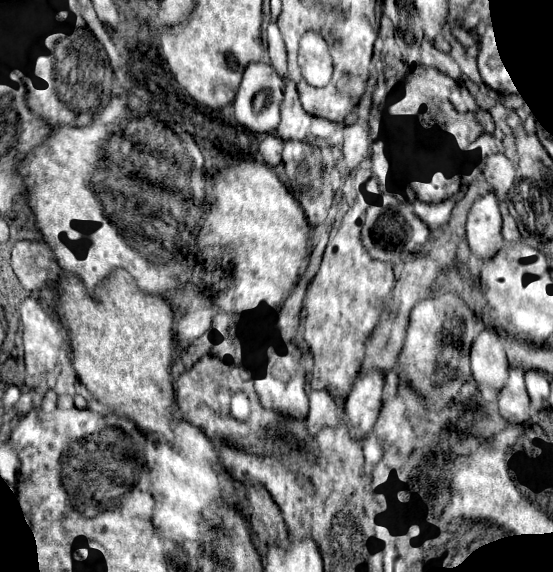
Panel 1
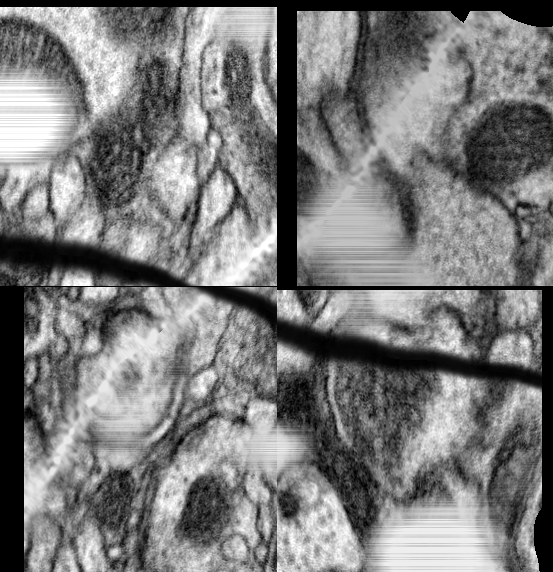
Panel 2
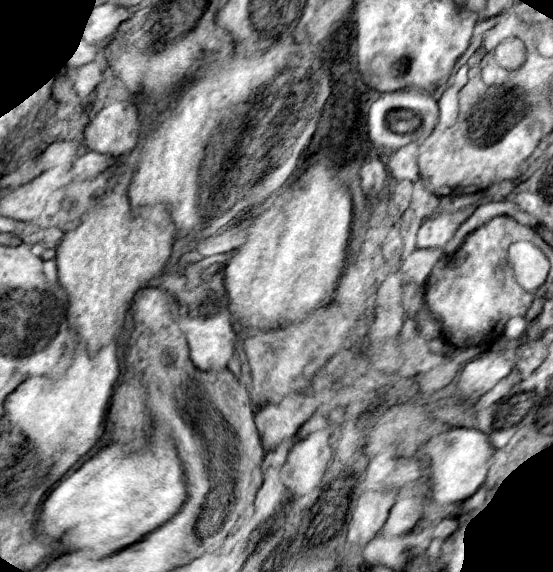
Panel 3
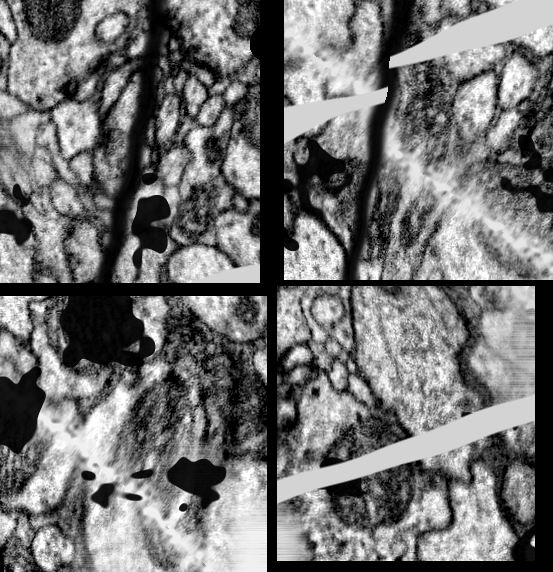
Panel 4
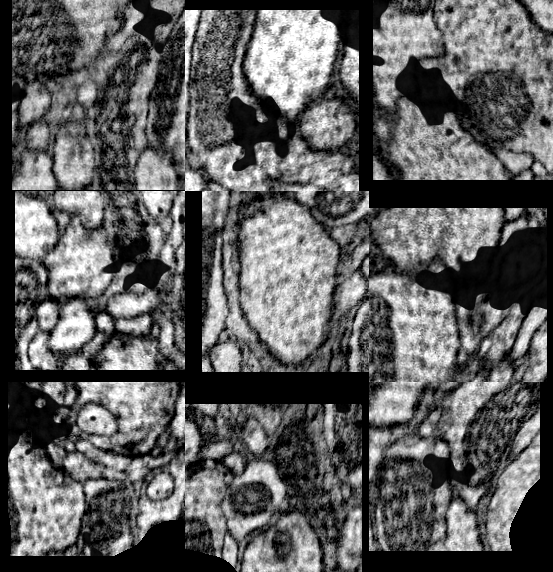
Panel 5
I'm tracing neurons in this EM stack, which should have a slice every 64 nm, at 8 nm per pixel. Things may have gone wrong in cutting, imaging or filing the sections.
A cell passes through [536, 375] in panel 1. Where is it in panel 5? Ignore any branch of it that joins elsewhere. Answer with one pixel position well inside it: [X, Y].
[35, 180]

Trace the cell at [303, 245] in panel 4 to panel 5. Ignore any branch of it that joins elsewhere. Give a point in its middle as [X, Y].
[293, 54]

